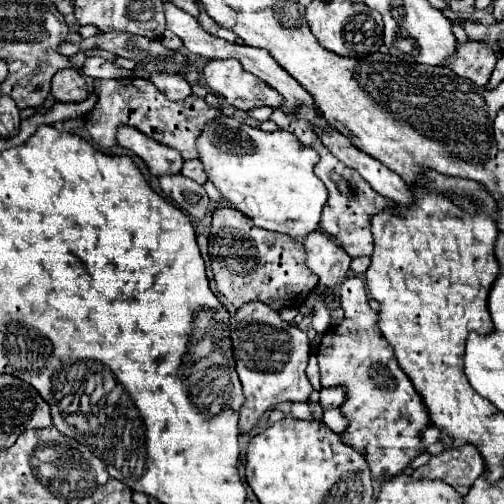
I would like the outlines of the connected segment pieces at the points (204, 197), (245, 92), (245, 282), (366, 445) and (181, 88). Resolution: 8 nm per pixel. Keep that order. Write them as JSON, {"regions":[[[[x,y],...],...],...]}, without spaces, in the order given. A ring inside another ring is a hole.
{"regions":[[[[182,174],[162,176],[160,186],[162,186],[164,194],[170,196],[190,218],[202,220],[212,206],[206,190],[200,184],[196,184],[194,180],[184,178]]],[[[210,60],[204,68],[204,78],[214,94],[240,110],[282,106],[282,96],[268,88],[264,80],[258,80],[258,76],[246,72],[238,60]]],[[[218,208],[212,218],[214,236],[214,282],[218,292],[234,306],[240,308],[252,300],[266,302],[270,308],[300,308],[308,294],[316,288],[318,278],[304,264],[304,248],[290,236],[276,236],[258,228],[246,214],[234,208]],[[226,260],[226,264],[218,264]]],[[[352,276],[352,280],[348,278],[340,288],[340,302],[344,308],[344,320],[340,326],[332,326],[322,336],[318,356],[316,356],[320,364],[320,382],[322,386],[328,388],[330,386],[346,388],[346,400],[340,412],[346,418],[348,426],[338,436],[342,442],[346,442],[366,458],[374,478],[388,480],[400,474],[418,454],[426,452],[426,444],[422,442],[422,430],[430,426],[430,414],[426,412],[426,404],[422,404],[422,396],[414,392],[410,378],[402,372],[402,368],[398,368],[398,362],[394,360],[394,352],[378,328],[378,312],[374,312],[368,304],[364,280],[360,280],[358,276]]],[[[154,74],[150,78],[154,86],[164,92],[170,100],[184,100],[190,96],[190,84],[182,76],[168,76],[168,74]]]]}

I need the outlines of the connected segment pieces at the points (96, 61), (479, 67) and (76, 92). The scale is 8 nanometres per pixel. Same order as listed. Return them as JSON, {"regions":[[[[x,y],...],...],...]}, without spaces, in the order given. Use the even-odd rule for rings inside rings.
{"regions":[[[[88,58],[84,62],[84,74],[90,76],[90,78],[128,78],[134,72],[132,70],[122,70],[106,58]]],[[[470,40],[468,44],[458,44],[456,56],[446,62],[446,66],[458,76],[470,80],[477,86],[484,87],[495,68],[498,57],[484,42]]],[[[70,68],[58,70],[52,78],[50,94],[58,102],[82,102],[88,98],[86,80],[76,70],[70,70]]]]}

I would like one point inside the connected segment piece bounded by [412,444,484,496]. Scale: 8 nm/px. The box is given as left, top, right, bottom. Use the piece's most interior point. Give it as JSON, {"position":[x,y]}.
{"position":[459,466]}

